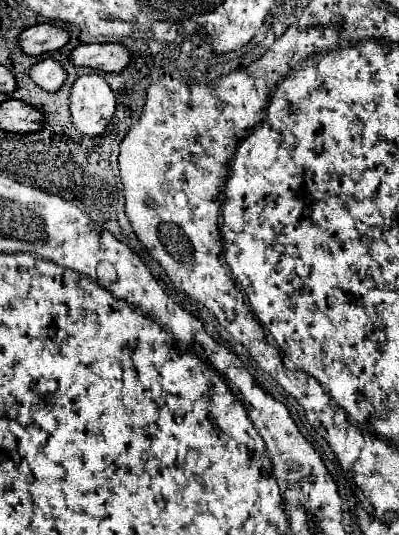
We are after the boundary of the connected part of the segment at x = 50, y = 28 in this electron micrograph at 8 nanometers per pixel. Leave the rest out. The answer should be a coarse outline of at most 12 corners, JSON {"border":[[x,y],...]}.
{"border":[[32,25],[20,33],[28,55],[42,55],[70,41],[66,29]]}

